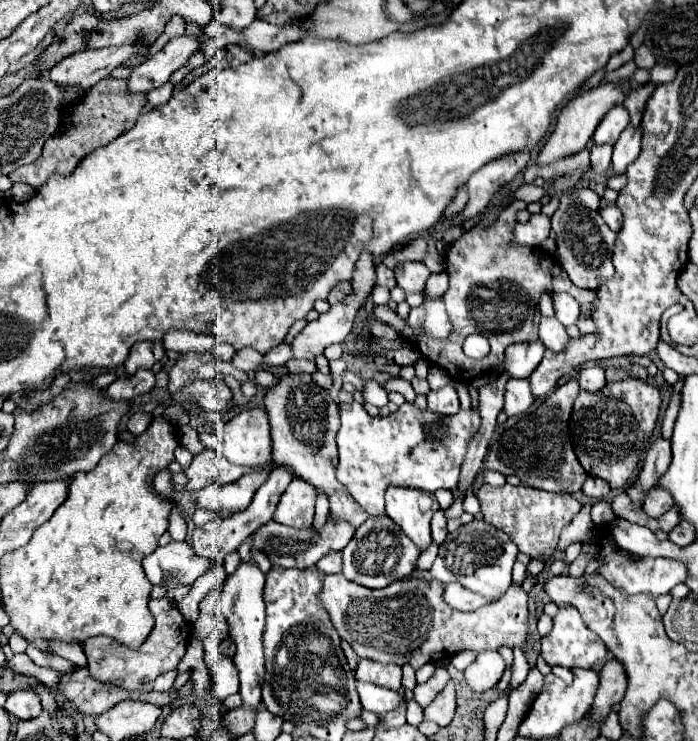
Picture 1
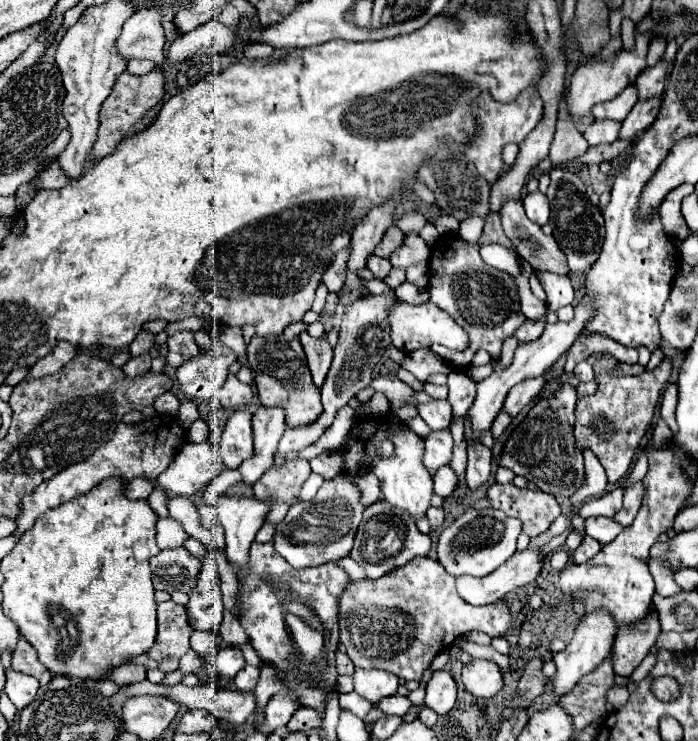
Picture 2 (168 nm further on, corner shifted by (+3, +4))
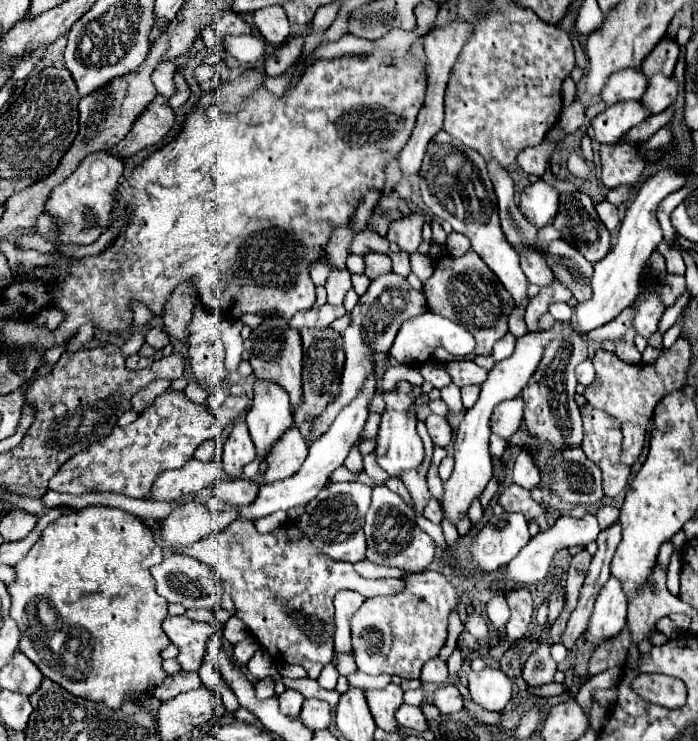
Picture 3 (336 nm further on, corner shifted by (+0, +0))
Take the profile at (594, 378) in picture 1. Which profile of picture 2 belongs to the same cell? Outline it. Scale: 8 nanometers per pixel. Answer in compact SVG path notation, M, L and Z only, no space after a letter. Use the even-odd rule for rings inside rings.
M588 362L576 364L574 374L576 374L576 378L578 378L580 382L590 382L590 380L594 380L594 370L592 370L592 366L590 366Z

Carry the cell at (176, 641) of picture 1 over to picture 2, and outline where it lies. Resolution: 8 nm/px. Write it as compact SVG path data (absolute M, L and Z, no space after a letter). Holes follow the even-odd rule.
M166 600L158 604L158 634L148 650L148 658L158 662L158 668L164 672L174 672L178 668L180 658L190 650L188 638L192 636L192 628L188 624L188 616L184 606Z

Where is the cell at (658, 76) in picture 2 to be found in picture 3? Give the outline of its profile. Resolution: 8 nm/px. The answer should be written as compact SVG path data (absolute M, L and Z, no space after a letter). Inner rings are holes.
M663 38L651 52L649 56L643 60L641 64L641 72L651 78L655 72L663 72L665 76L673 74L675 62L679 56L679 44L675 38Z

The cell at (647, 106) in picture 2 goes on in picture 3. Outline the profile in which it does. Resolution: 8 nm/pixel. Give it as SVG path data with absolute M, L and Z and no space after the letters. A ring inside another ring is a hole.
M655 74L649 80L649 86L641 98L641 102L651 110L651 114L659 114L669 108L677 98L677 82L663 74Z

